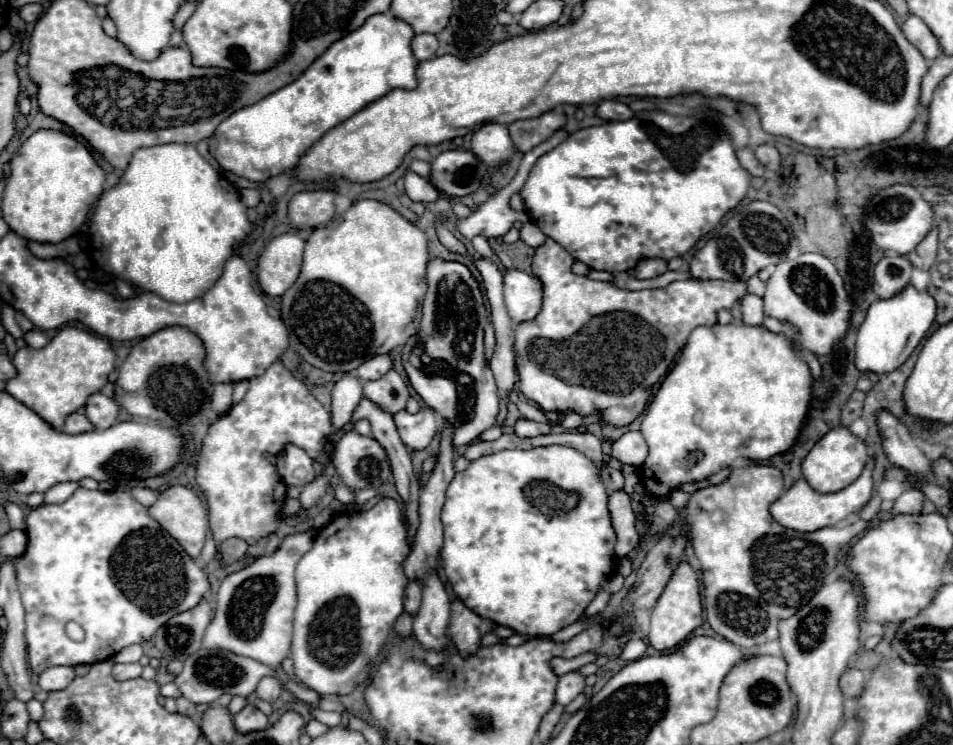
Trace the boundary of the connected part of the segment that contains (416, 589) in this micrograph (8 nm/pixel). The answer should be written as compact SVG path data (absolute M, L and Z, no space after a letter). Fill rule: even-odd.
M410 582L406 586L406 596L404 596L404 610L414 616L420 610L420 602L422 602L422 586L418 582Z

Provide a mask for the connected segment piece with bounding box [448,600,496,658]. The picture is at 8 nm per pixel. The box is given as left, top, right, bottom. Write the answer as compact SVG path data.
M460 600L452 604L452 616L450 616L450 628L448 636L454 642L454 648L462 658L470 658L480 650L480 638L488 632L492 632L496 624L488 618L478 616L476 612L468 610Z

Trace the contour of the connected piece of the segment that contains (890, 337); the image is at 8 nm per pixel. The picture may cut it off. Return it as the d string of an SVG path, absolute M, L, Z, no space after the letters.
M906 286L896 298L876 300L874 304L870 304L870 308L866 312L866 320L862 322L862 326L858 330L856 356L854 356L856 368L860 372L874 372L874 374L886 374L886 372L896 370L898 366L902 366L906 362L906 358L912 354L912 350L920 344L920 340L928 332L930 324L934 322L934 316L936 316L936 302L934 302L934 298L928 292L918 292L914 286Z

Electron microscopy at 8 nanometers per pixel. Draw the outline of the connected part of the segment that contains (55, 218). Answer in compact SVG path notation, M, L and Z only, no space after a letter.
M34 132L10 164L12 172L4 188L2 214L16 234L34 242L58 244L70 238L86 222L90 206L104 192L106 172L98 166L90 148L68 132Z

